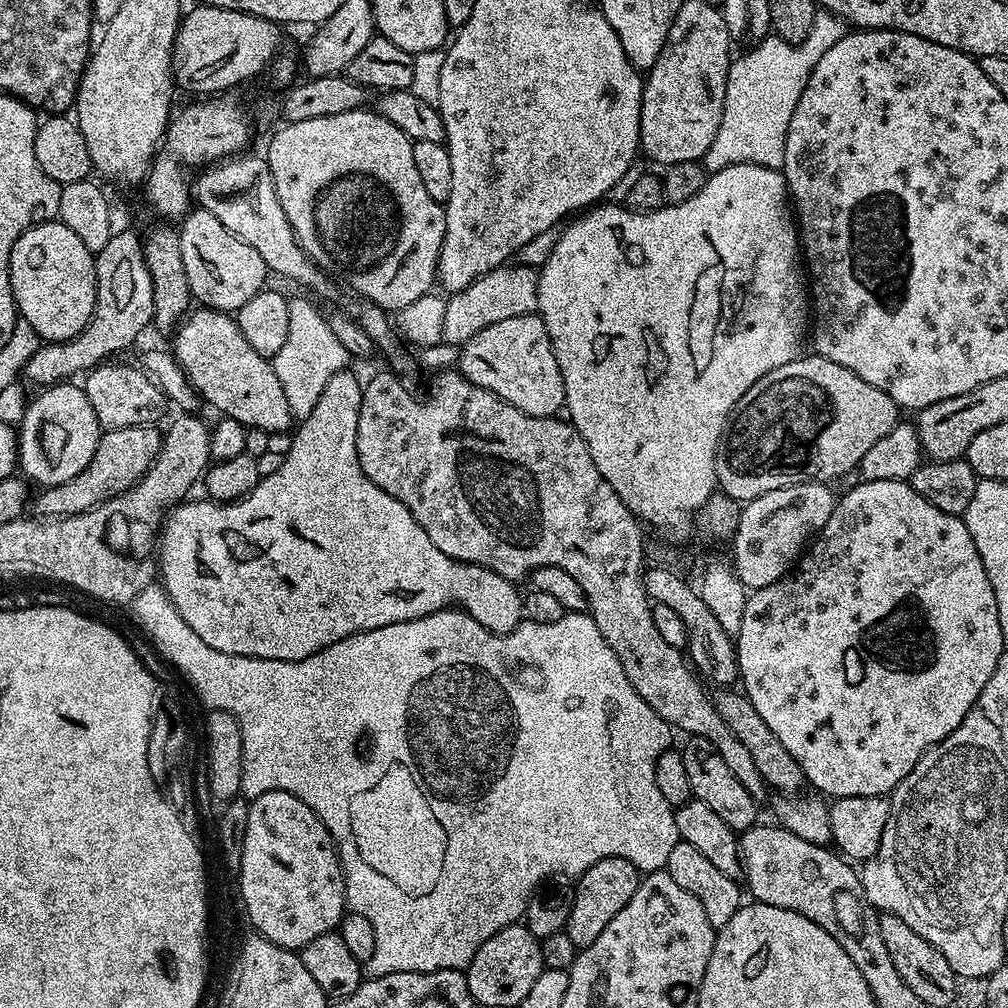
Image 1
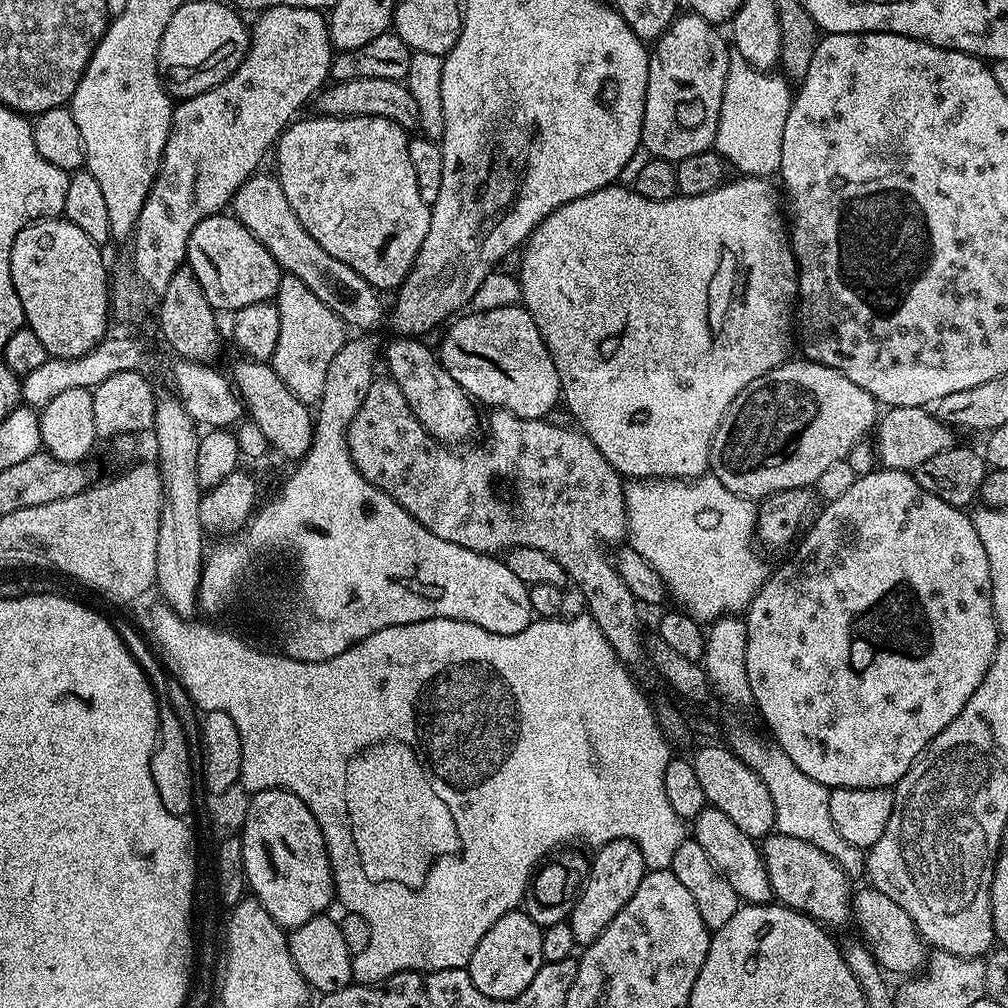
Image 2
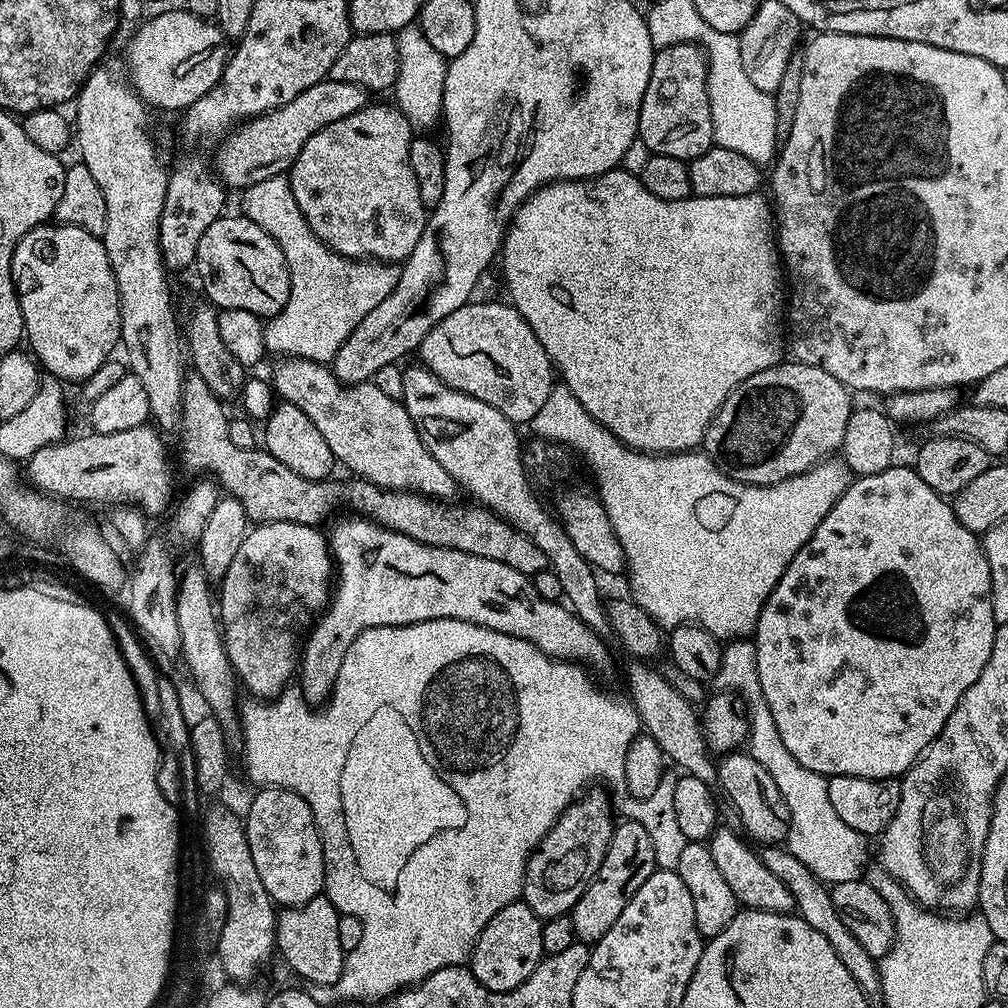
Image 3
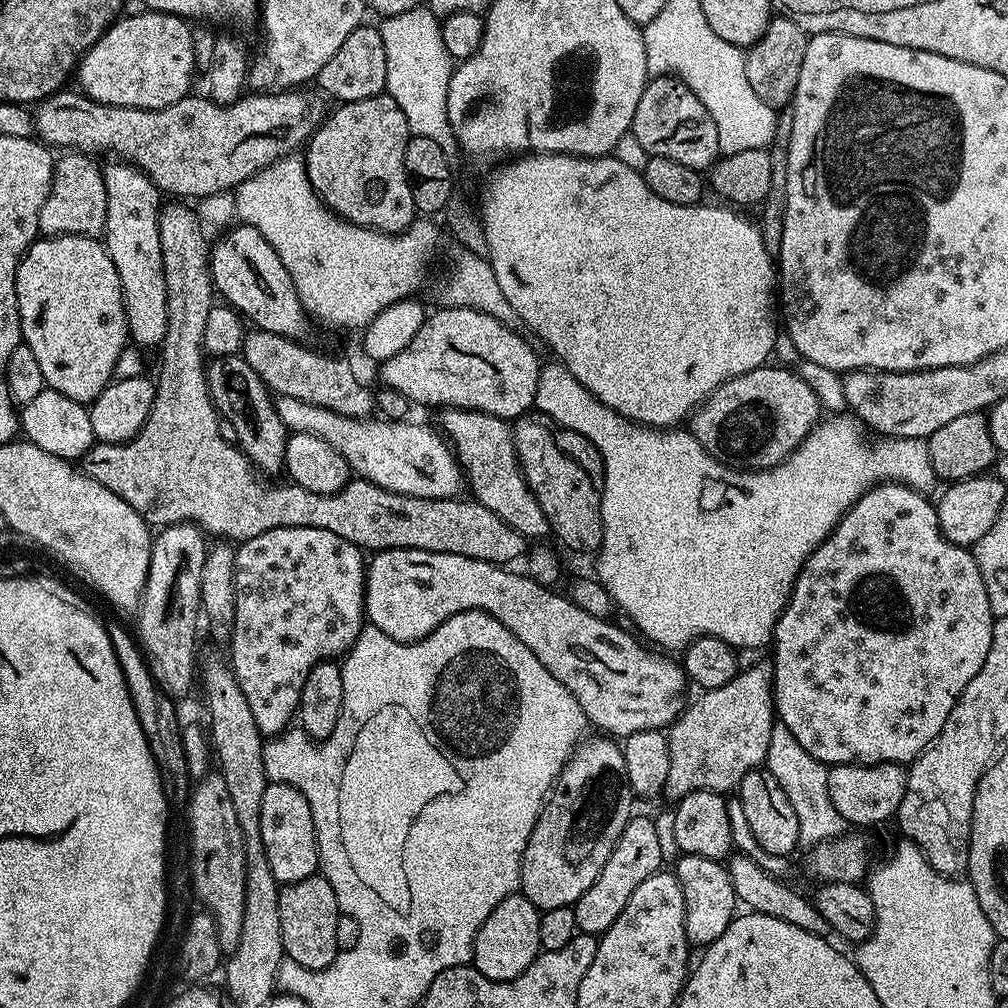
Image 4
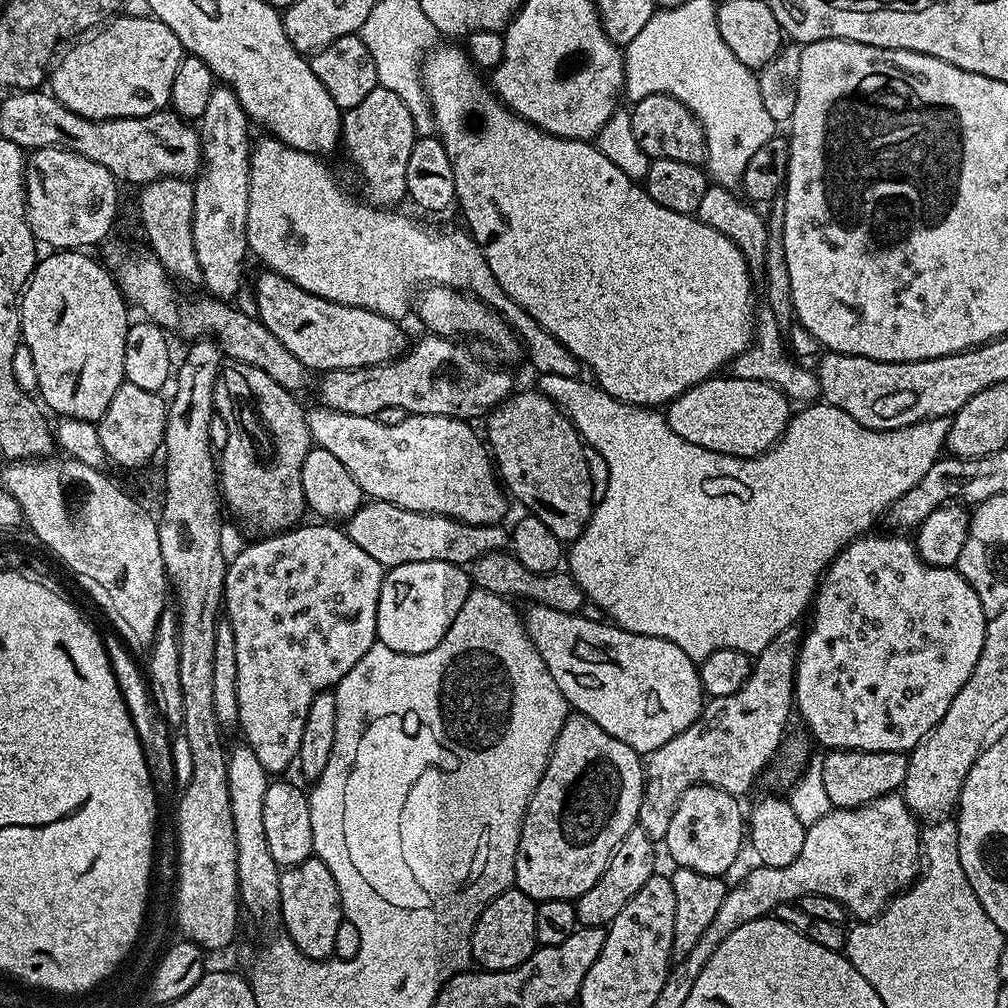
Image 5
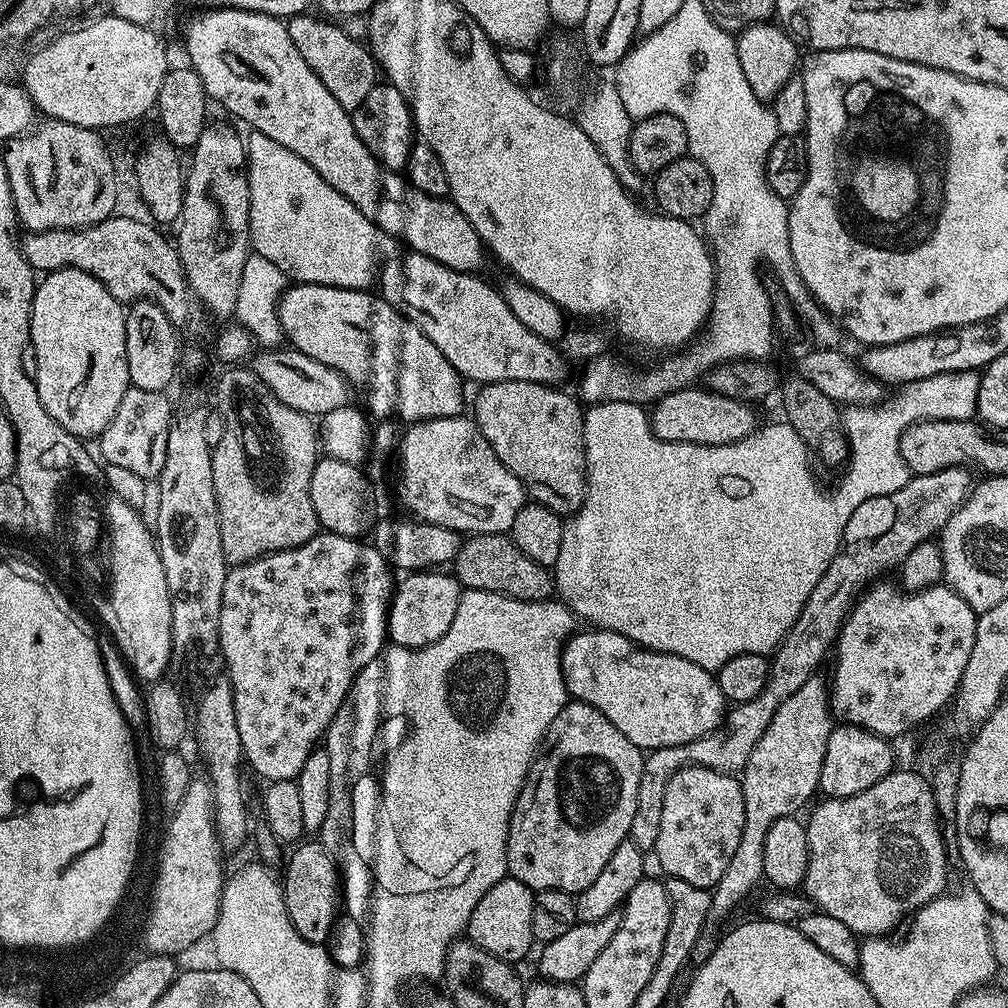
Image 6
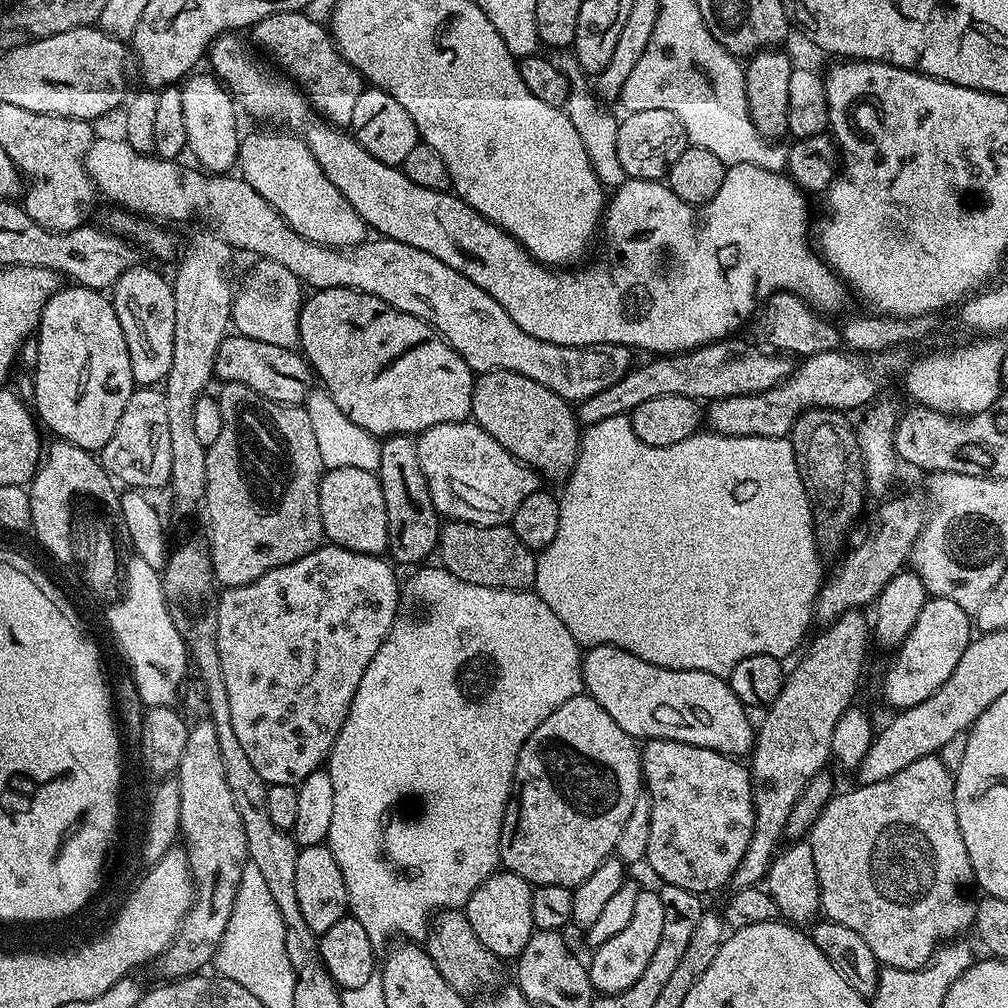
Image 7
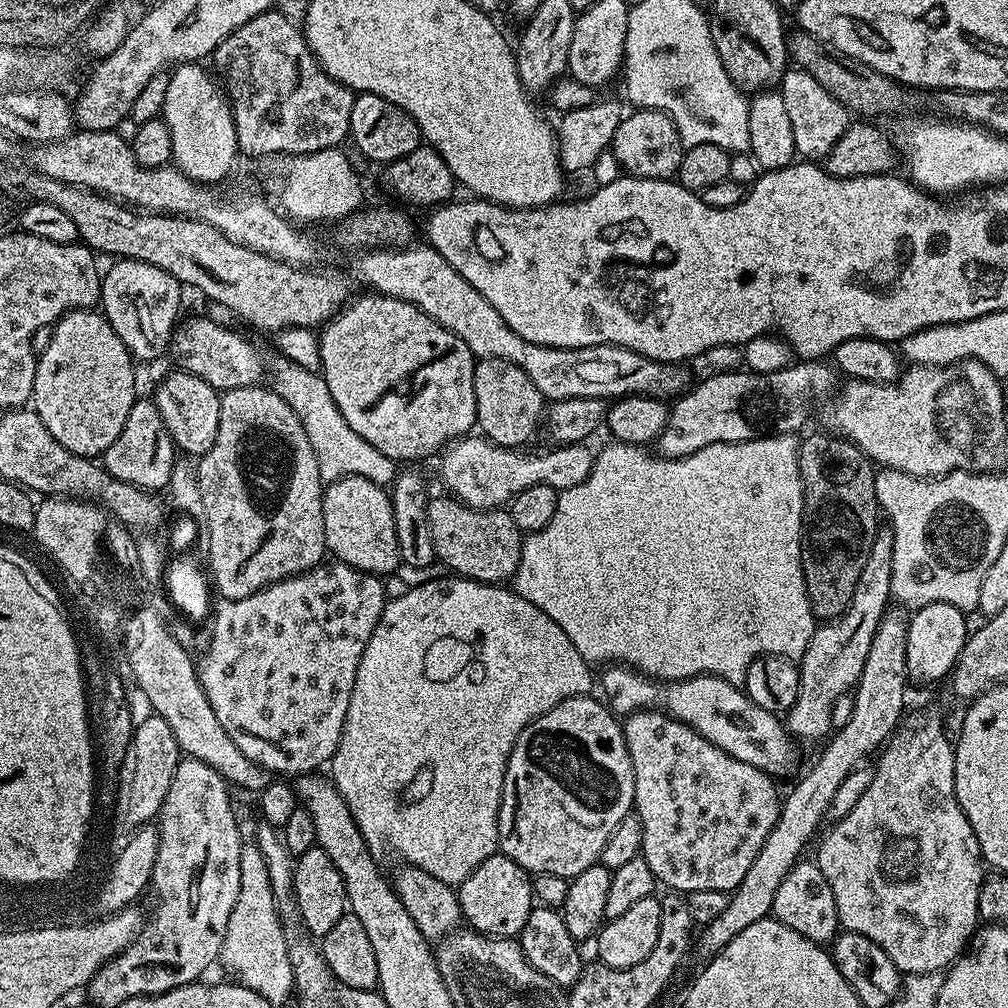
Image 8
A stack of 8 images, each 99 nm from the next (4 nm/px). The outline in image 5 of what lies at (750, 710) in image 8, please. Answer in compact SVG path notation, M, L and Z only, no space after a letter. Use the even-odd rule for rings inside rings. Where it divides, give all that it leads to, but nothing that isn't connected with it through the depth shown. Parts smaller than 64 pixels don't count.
M532 604L529 609L528 616L526 612L523 617L524 627L527 628L528 636L534 642L542 662L546 662L546 666L550 670L550 678L554 678L558 690L566 698L568 705L575 709L579 715L598 722L598 726L602 726L602 730L606 730L606 734L618 738L618 742L626 742L626 746L630 746L636 752L647 754L658 750L658 746L666 746L666 742L670 742L670 738L682 734L682 730L686 730L700 717L700 711L704 709L706 703L706 693L700 681L699 667L689 658L686 650L678 650L678 646L674 646L674 642L666 642L666 638L654 638L653 636L627 632L624 628L617 628L615 623L605 622L603 619L600 619L601 621L591 620L590 617L584 616L585 614L550 610L550 606L542 604Z

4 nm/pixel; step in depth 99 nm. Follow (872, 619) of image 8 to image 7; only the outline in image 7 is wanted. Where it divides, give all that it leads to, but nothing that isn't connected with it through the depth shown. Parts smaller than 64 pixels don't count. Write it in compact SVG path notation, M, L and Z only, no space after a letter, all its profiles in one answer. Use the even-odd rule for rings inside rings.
M860 610L844 612L837 620L827 625L818 636L811 637L810 643L803 649L804 657L787 673L782 694L773 704L767 705L764 721L759 721L758 731L754 736L754 749L750 754L750 771L752 773L752 797L754 798L754 830L750 836L750 846L746 846L746 854L738 864L738 870L732 875L730 884L733 889L750 888L759 885L767 877L772 857L778 851L776 843L780 835L785 835L790 810L798 802L802 790L822 771L825 771L832 755L832 739L834 726L838 726L838 718L847 708L853 707L856 696L856 683L860 680L860 667L864 664L864 654L870 644L870 620Z

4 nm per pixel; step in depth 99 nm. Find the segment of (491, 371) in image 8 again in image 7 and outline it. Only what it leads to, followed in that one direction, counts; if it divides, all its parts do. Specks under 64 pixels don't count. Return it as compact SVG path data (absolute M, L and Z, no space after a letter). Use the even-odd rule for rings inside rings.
M510 370L479 373L472 386L471 419L479 424L486 434L490 434L490 438L494 438L498 446L506 449L511 456L517 456L519 460L524 461L545 481L563 482L572 473L572 467L576 464L576 455L580 453L582 425L569 401L554 394L554 390L546 390L546 386L534 382L534 378L526 378Z

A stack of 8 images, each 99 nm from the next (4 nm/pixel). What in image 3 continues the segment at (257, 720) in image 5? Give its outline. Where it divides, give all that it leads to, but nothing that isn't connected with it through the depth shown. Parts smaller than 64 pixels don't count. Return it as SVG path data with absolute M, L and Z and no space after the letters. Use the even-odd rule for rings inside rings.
M270 522L269 524L256 524L255 527L246 534L246 538L242 542L242 546L238 546L238 555L234 558L234 562L230 562L230 570L226 570L226 574L218 581L218 615L220 618L220 627L224 634L226 654L230 658L232 671L235 673L237 681L239 681L243 687L245 684L245 686L252 691L249 693L251 693L253 697L271 701L289 687L288 679L290 679L291 676L293 679L293 677L297 675L298 657L302 651L298 640L296 644L296 635L298 635L300 631L303 633L305 629L313 623L314 618L319 617L321 613L323 613L334 591L334 561L332 559L330 540L325 533L323 536L320 531L321 529L319 527L311 524L295 524L294 522Z

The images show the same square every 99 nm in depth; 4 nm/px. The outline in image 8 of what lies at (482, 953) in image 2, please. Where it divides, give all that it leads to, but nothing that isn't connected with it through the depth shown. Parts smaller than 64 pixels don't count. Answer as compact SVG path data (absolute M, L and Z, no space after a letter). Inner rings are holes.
M503 854L492 855L479 864L458 886L458 895L463 923L471 931L481 932L483 936L496 936L499 940L519 937L534 907L532 876L518 866L518 862Z

